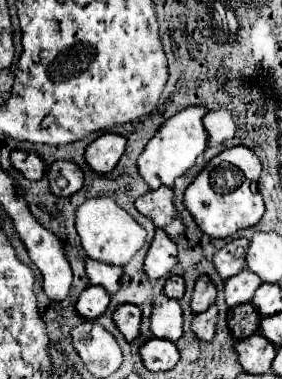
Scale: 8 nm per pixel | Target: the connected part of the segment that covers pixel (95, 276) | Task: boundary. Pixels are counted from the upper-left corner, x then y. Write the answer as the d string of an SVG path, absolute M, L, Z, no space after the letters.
M87 260L85 262L85 274L87 274L87 280L89 280L91 286L103 286L109 294L115 294L117 286L121 282L123 268L119 268L119 266L105 266L101 262Z

